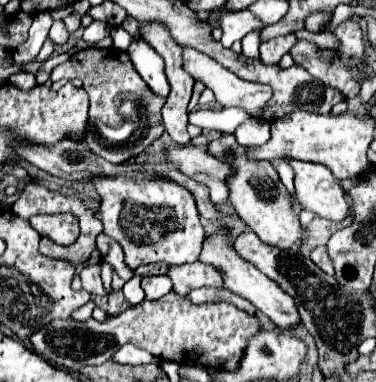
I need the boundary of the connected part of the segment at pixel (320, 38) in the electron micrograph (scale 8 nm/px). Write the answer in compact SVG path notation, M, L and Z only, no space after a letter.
M298 30L296 36L298 36L298 39L300 40L313 41L322 49L337 51L339 48L339 41L329 30L324 30L321 33L312 33L308 32L308 30Z

